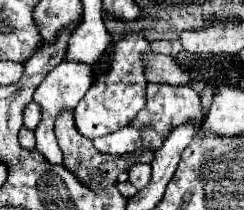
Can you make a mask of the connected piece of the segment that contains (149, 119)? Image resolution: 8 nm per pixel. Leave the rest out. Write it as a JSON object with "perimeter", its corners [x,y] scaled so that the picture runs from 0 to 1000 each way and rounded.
{"perimeter":[[[607,395],[598,510],[557,548],[541,595],[557,614],[623,595],[648,633],[705,633],[738,586],[820,557],[820,471],[787,414]]]}

